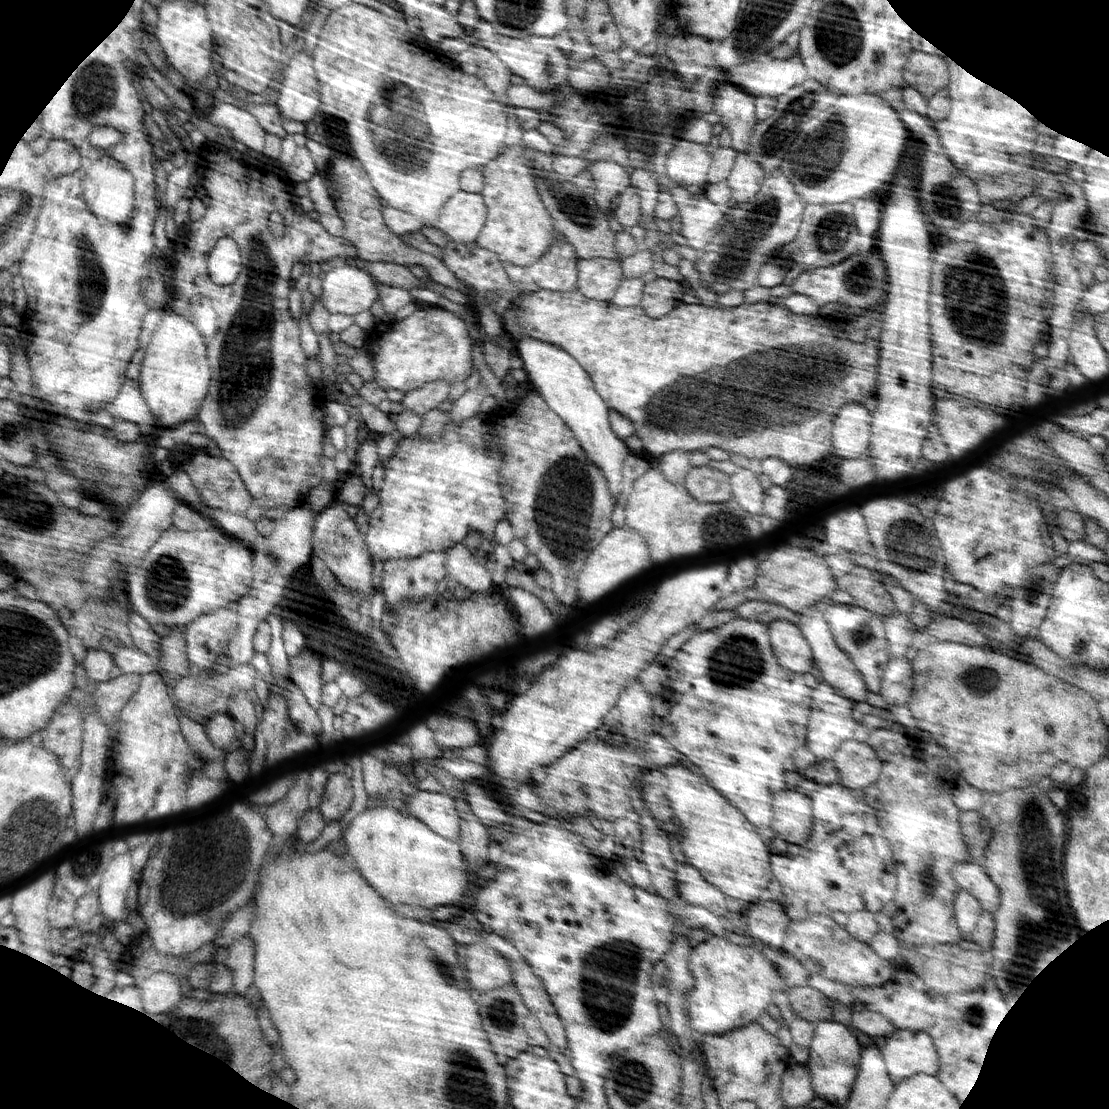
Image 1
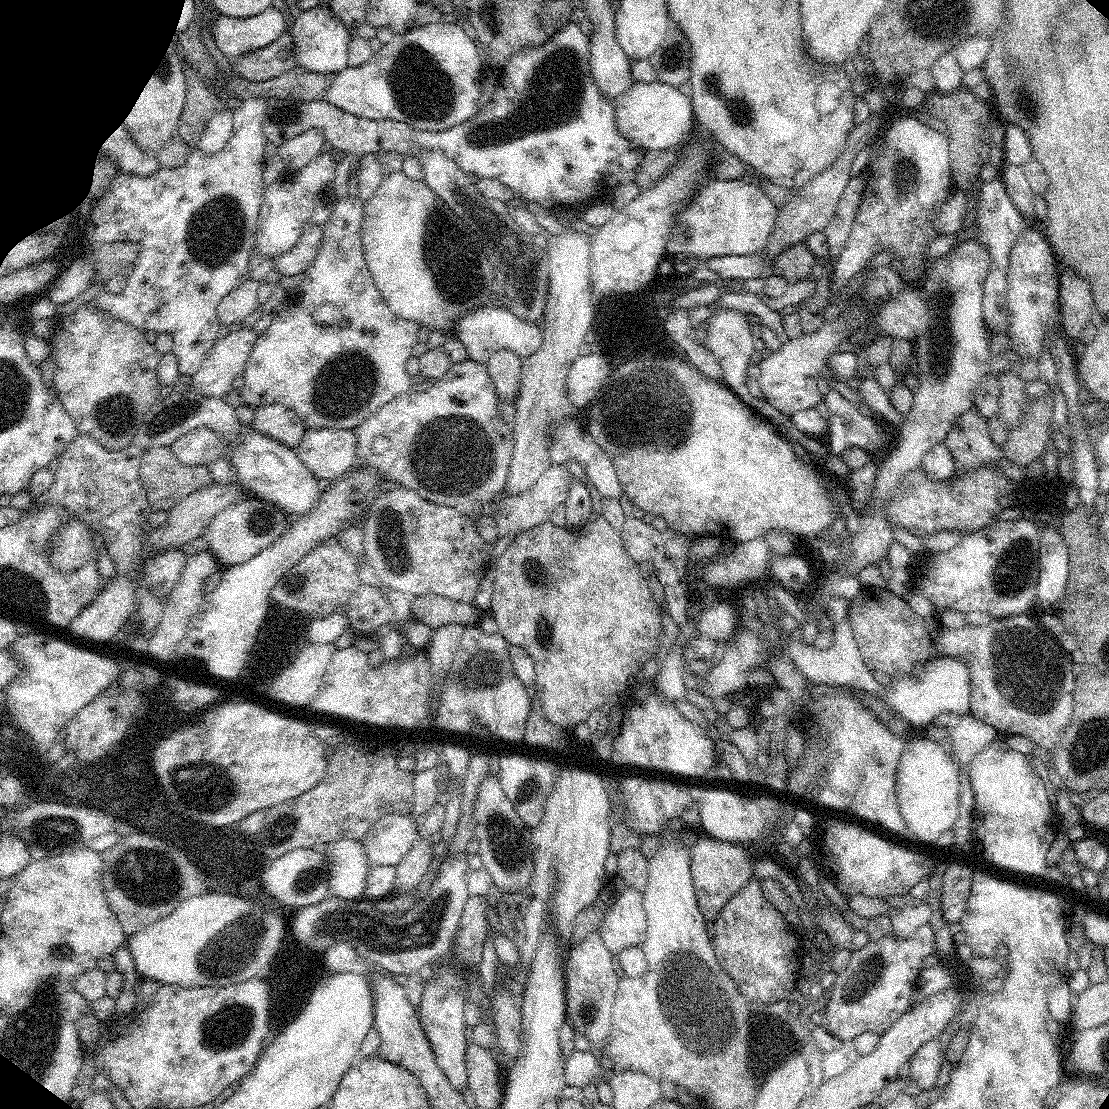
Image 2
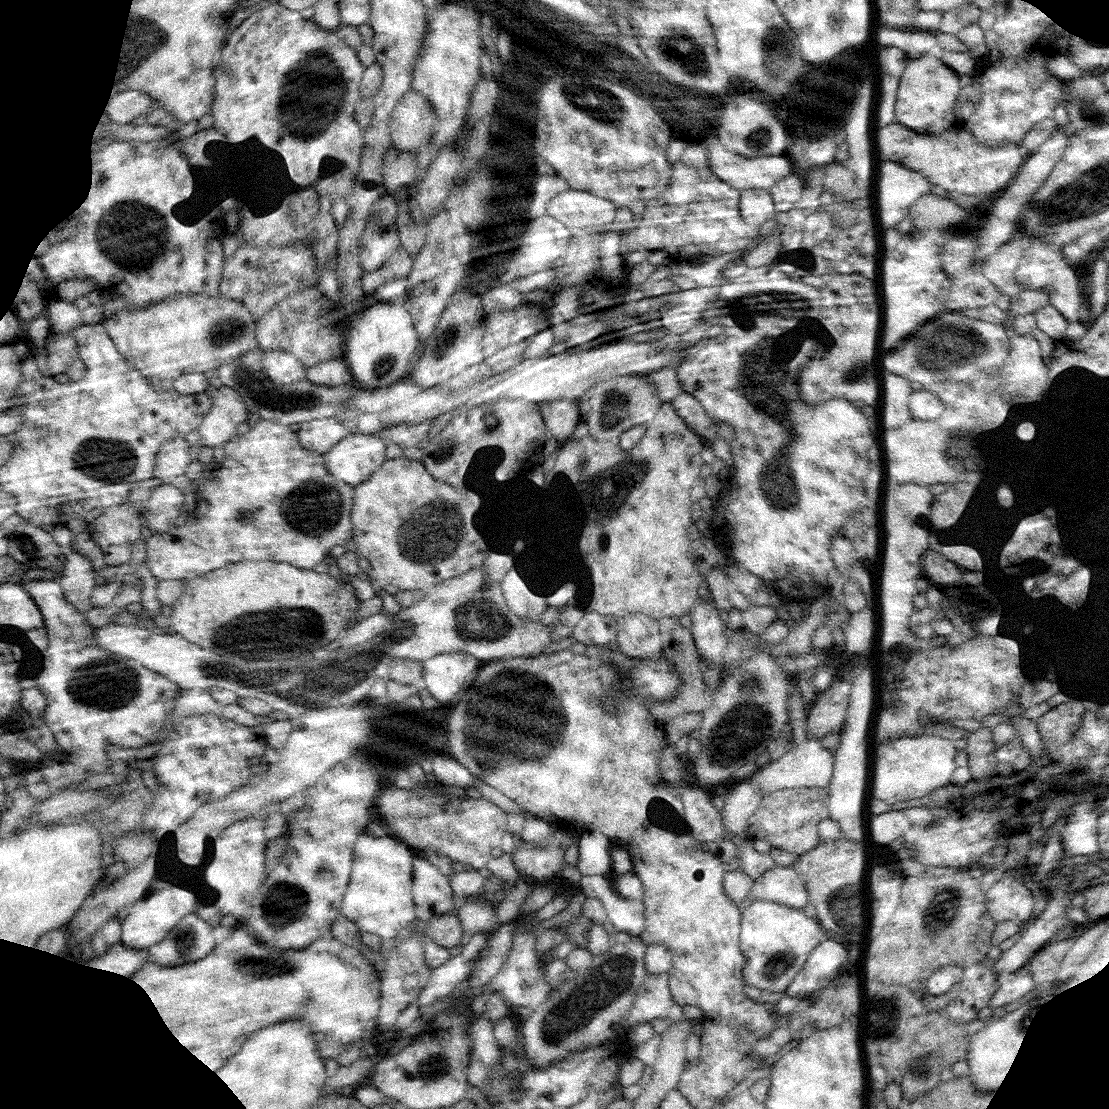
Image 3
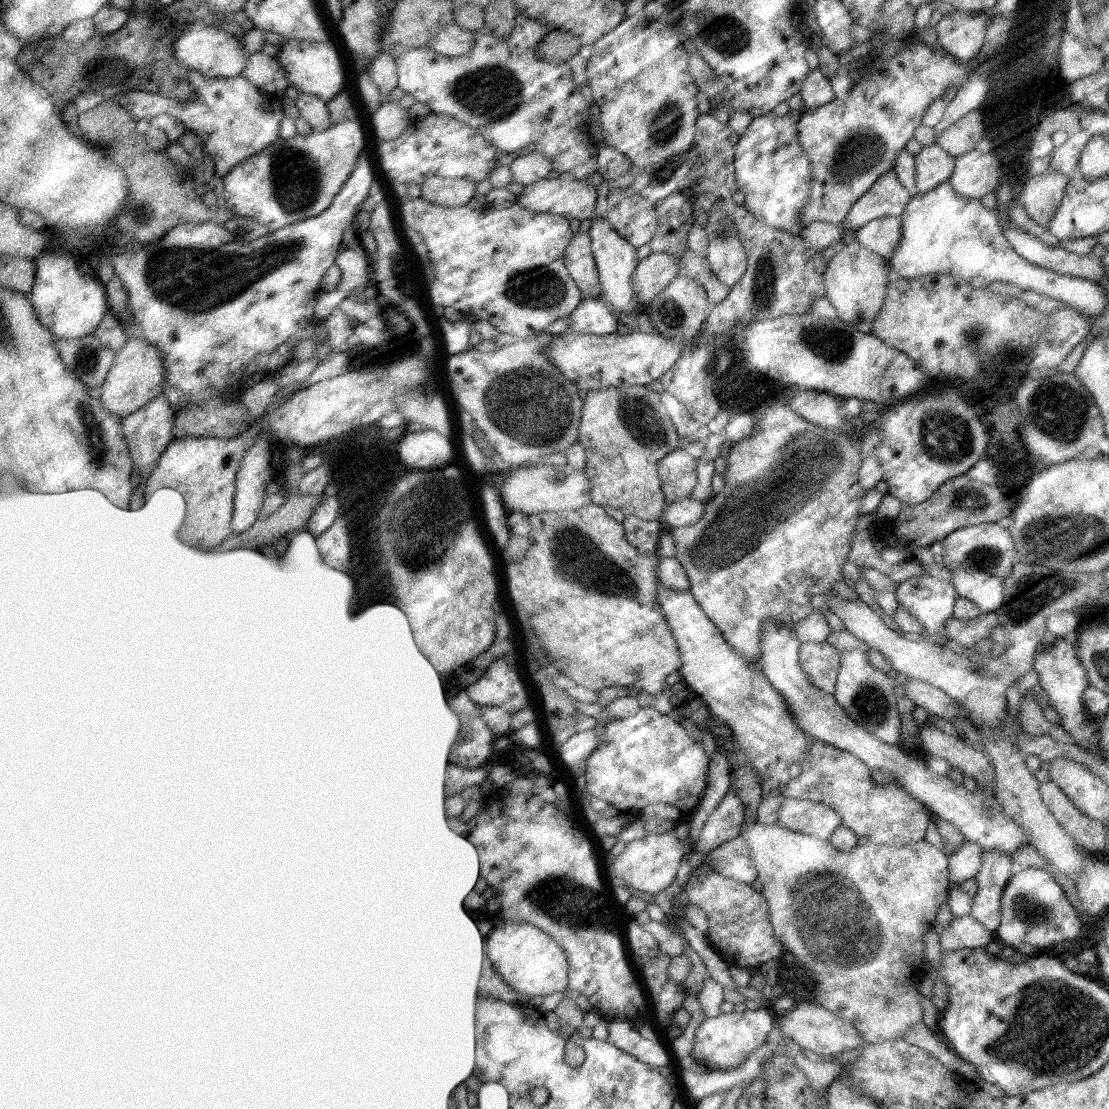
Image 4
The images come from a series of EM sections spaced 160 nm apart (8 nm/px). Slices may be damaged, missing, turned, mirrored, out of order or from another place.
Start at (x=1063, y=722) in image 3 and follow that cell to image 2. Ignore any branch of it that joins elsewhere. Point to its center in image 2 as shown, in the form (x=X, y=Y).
(x=956, y=882)

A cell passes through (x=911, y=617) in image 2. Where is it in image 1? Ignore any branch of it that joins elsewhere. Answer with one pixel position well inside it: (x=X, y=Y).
(x=217, y=482)

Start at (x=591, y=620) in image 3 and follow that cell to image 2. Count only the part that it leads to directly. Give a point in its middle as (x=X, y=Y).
(x=667, y=555)

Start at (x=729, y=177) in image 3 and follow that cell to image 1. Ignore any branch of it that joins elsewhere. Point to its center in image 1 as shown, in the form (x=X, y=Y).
(x=745, y=176)

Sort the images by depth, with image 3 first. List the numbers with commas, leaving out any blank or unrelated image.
3, 2, 4, 1

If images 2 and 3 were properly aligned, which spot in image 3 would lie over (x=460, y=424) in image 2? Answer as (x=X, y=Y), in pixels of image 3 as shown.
(x=414, y=556)

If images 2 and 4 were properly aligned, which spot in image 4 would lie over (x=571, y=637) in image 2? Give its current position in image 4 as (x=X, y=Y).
(x=617, y=623)

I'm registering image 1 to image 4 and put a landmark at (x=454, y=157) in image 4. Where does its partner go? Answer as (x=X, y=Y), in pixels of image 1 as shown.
(x=842, y=847)

